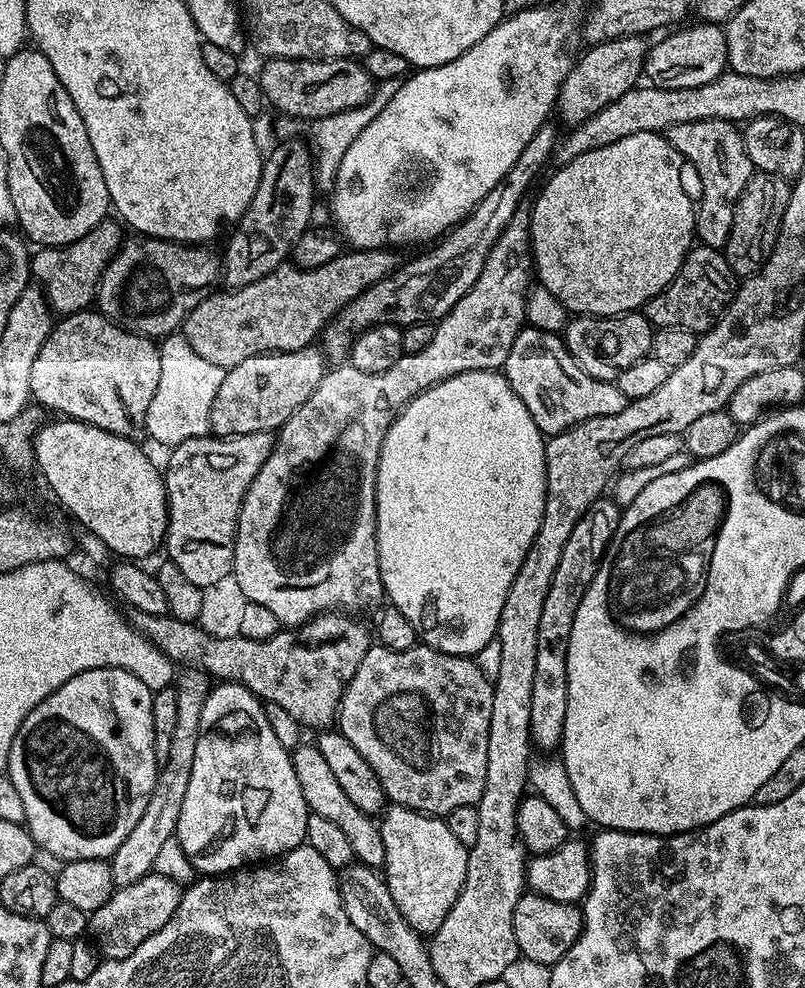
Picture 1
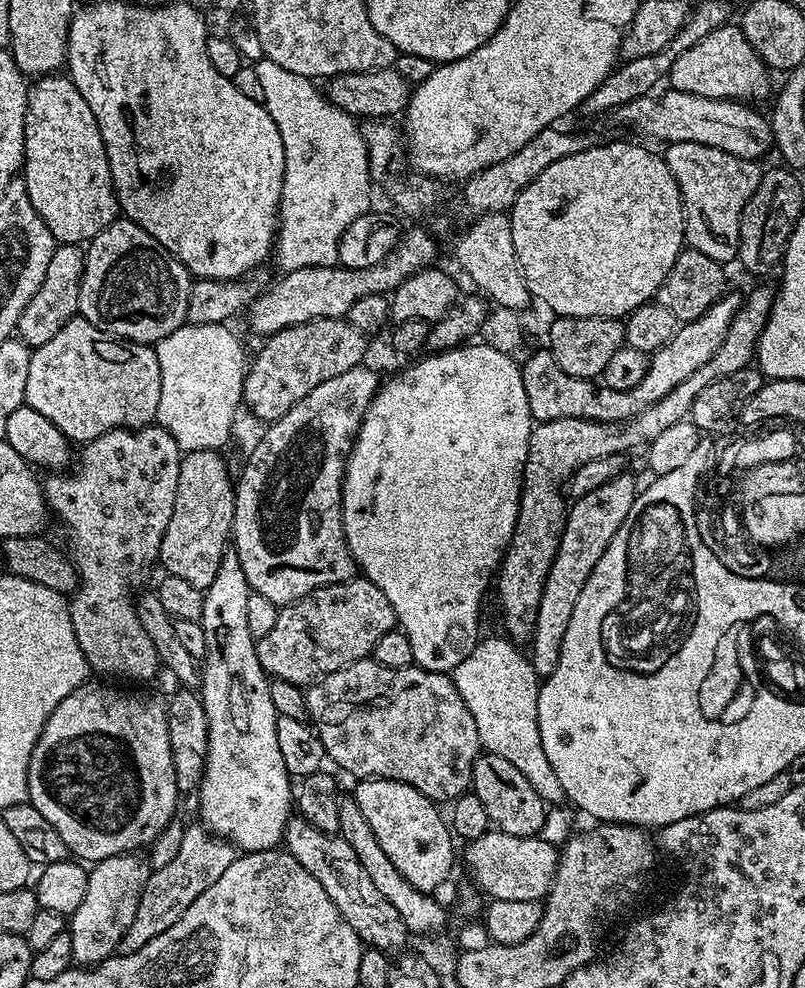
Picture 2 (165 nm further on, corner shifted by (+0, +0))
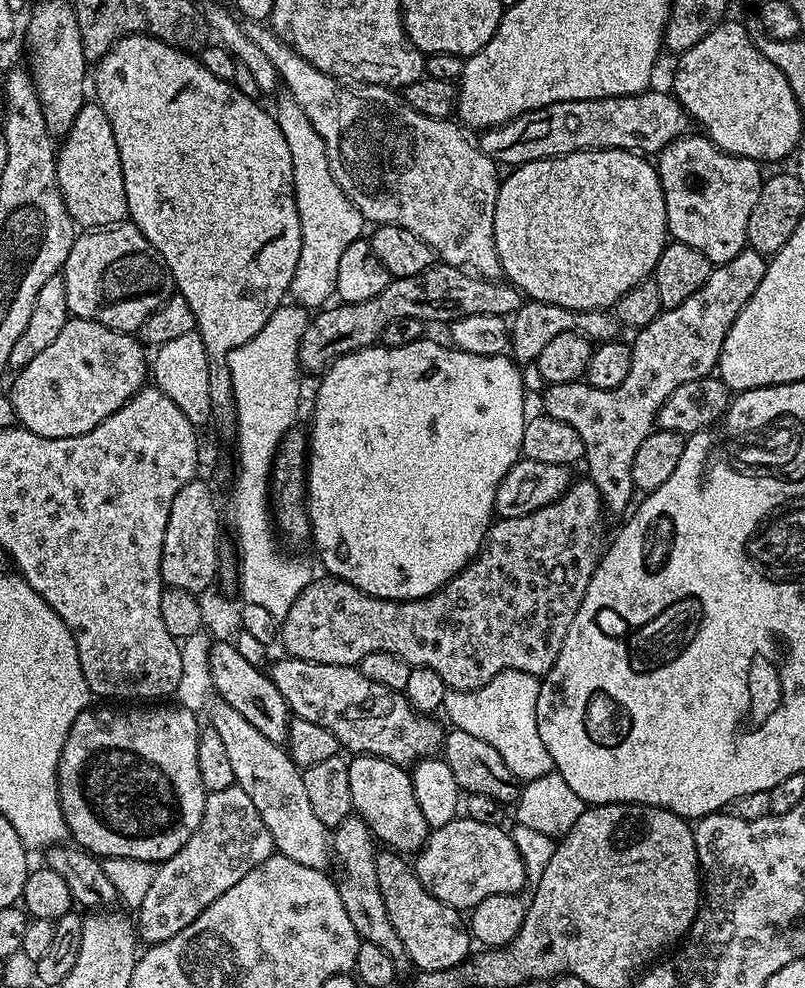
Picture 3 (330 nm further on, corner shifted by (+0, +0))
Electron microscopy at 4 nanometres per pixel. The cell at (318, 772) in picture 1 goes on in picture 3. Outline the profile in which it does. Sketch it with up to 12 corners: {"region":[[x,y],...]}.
{"region":[[377,851],[386,914],[419,971],[450,970],[474,941],[403,855]]}

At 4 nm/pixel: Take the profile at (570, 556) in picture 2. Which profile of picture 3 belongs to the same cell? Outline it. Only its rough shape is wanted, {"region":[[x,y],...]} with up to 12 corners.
{"region":[[749,247],[631,341],[614,390],[543,389],[609,513],[678,386],[719,365],[767,269]]}

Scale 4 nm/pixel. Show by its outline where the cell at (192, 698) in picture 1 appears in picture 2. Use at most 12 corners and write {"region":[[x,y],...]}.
{"region":[[140,854],[91,865],[72,958],[117,955],[149,875]]}

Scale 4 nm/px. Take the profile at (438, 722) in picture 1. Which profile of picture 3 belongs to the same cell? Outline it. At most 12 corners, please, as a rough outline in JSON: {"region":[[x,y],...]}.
{"region":[[283,659],[291,715],[345,753],[401,766],[441,751],[439,726],[356,666]]}

